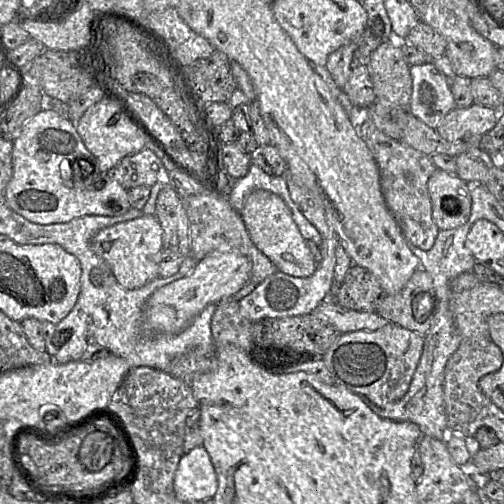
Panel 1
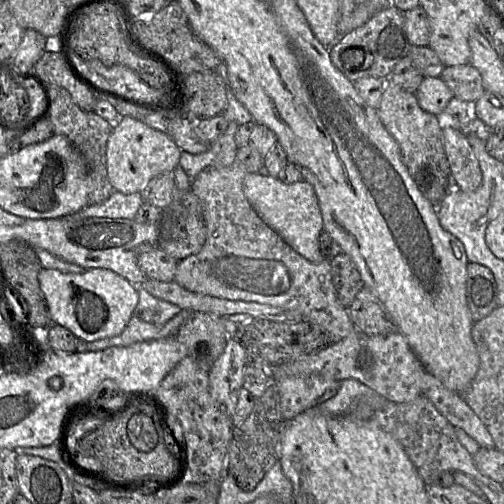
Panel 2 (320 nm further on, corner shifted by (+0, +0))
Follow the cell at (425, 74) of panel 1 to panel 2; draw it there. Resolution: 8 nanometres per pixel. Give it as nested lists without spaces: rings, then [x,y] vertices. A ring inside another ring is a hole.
[[[424,77],[416,91],[416,98],[422,110],[435,116],[441,116],[450,100],[452,91],[441,77]]]

